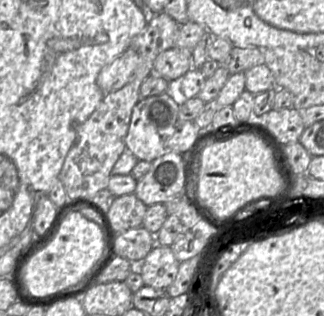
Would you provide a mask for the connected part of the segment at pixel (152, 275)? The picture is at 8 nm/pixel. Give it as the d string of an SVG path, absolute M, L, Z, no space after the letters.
M156 244L139 264L135 264L144 285L156 289L167 289L174 282L179 265L180 262L172 249L159 244Z

